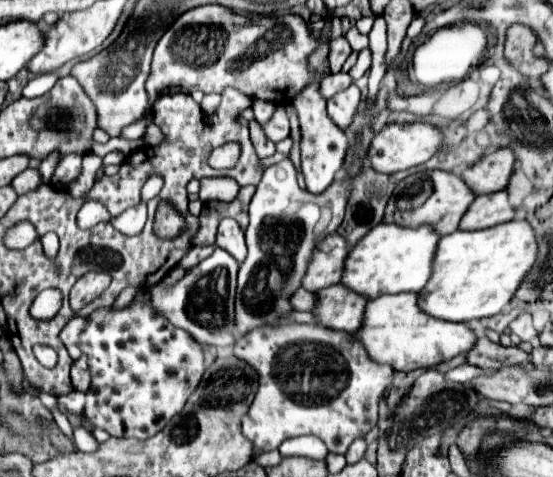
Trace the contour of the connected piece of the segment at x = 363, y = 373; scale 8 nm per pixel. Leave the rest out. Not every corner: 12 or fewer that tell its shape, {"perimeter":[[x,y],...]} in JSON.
{"perimeter":[[318,324],[234,344],[260,388],[242,434],[334,454],[378,422],[394,370]]}

